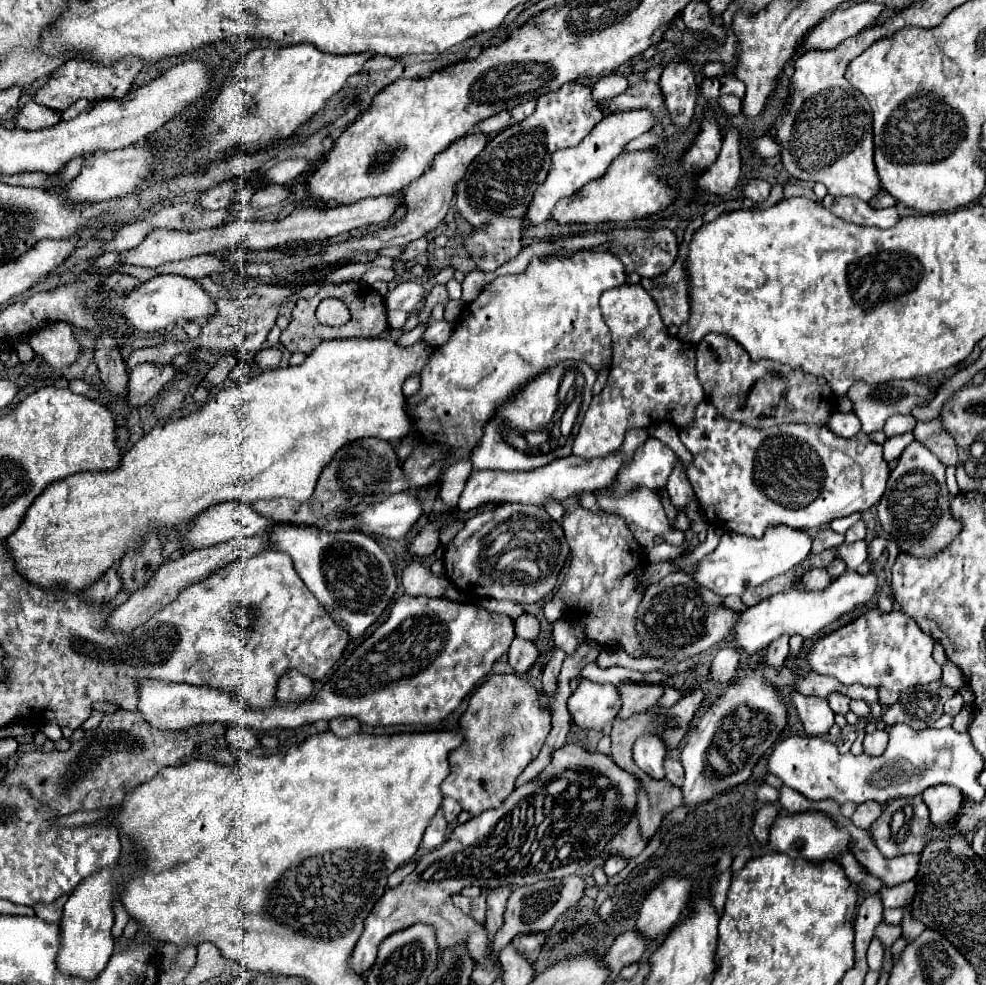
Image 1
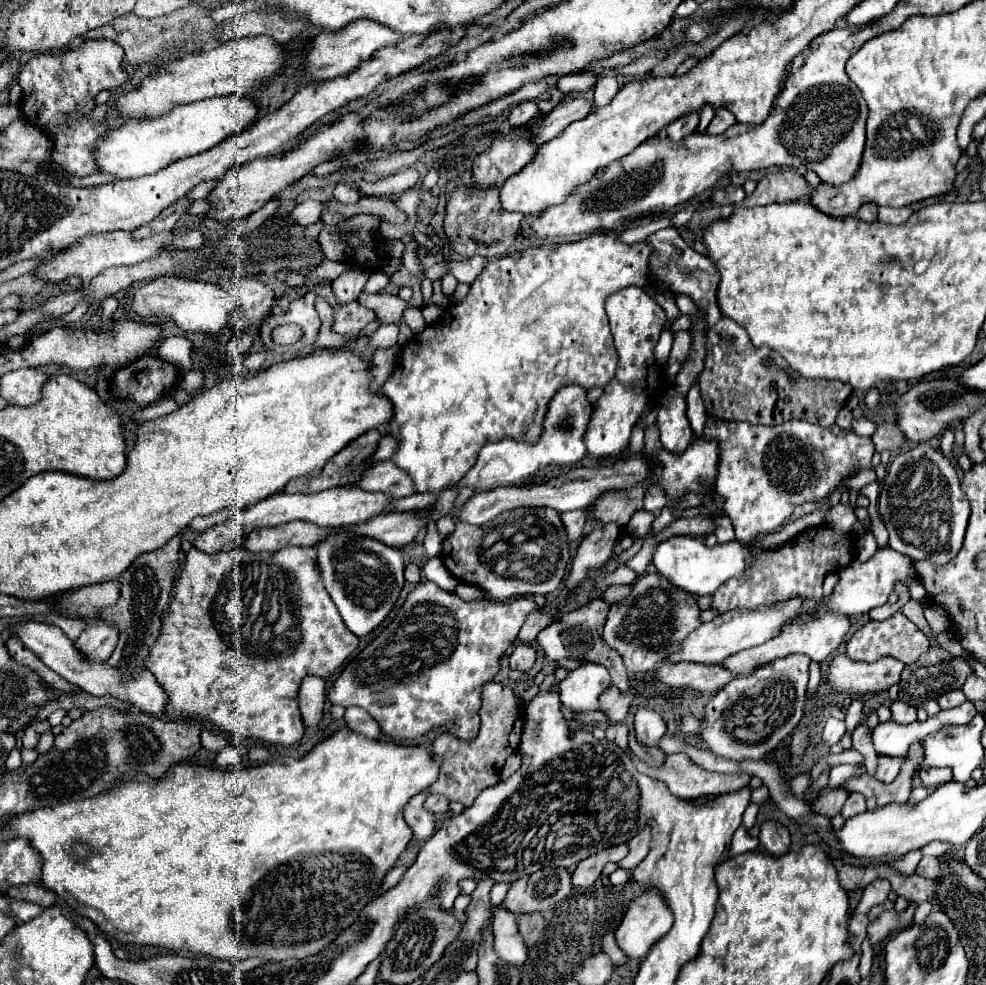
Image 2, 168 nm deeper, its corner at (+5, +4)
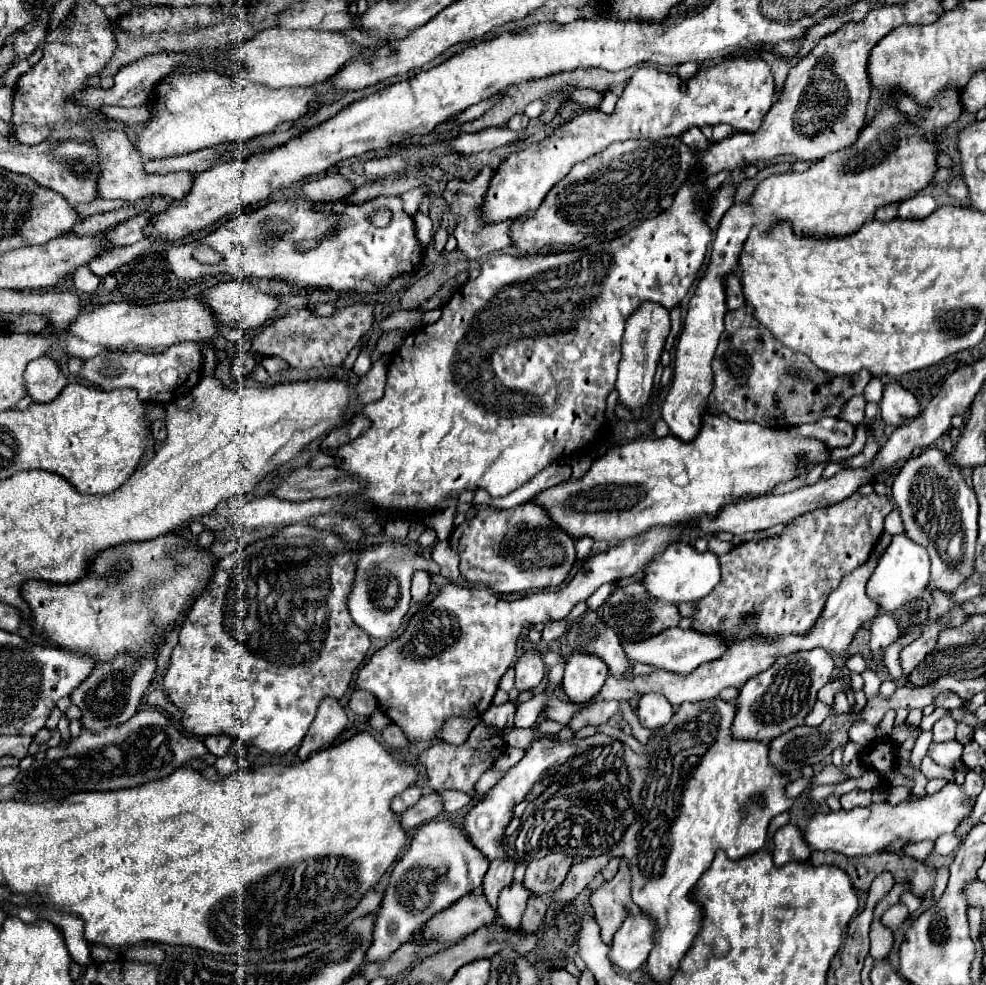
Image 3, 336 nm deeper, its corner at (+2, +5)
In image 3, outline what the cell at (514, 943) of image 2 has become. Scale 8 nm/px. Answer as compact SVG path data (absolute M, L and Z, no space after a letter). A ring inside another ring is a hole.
M513 882L511 886L501 890L497 912L499 912L505 928L519 930L521 914L525 910L525 904L527 904L529 896L531 896L531 892L525 888L523 882Z

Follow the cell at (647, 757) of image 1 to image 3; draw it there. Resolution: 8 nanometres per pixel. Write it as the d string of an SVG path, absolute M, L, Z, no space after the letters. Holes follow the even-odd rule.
M649 692L639 698L637 714L639 714L641 726L655 730L669 722L669 718L673 716L673 708L669 700L665 700L665 696L657 696L657 692Z

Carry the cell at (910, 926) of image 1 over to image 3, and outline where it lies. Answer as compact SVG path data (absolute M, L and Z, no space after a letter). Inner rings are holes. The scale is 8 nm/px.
M955 832L953 834L945 834L945 836L939 836L937 838L937 844L945 844L945 848L941 852L937 852L937 854L951 854L951 852L955 852L959 848L961 842L963 842L963 838L959 840L959 836Z

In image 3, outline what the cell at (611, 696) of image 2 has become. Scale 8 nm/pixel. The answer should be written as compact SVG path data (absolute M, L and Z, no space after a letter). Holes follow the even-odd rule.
M603 700L603 702L595 702L591 704L589 708L581 710L579 714L573 716L573 720L569 722L569 728L571 730L579 730L583 726L599 726L599 724L605 724L615 712L619 710L619 702L617 700Z

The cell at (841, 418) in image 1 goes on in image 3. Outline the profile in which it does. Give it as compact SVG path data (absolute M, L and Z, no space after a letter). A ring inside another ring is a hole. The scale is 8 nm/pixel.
M863 396L849 398L843 412L841 412L841 418L851 422L853 426L859 426L863 422L863 418L865 418L865 404L867 404L867 400Z

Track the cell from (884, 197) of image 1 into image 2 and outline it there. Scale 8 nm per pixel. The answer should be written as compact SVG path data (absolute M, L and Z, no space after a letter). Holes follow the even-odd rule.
M864 203L858 213L856 213L862 221L876 221L876 215L878 215L878 207L872 205L872 203Z

